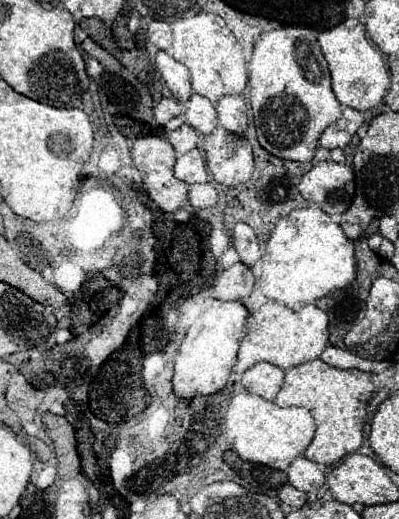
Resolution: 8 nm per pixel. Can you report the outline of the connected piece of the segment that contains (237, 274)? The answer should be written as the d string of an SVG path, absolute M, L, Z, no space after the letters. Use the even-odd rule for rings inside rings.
M235 263L217 277L211 289L211 297L221 301L241 301L251 295L253 287L255 287L255 277L251 269L245 267L243 263Z

